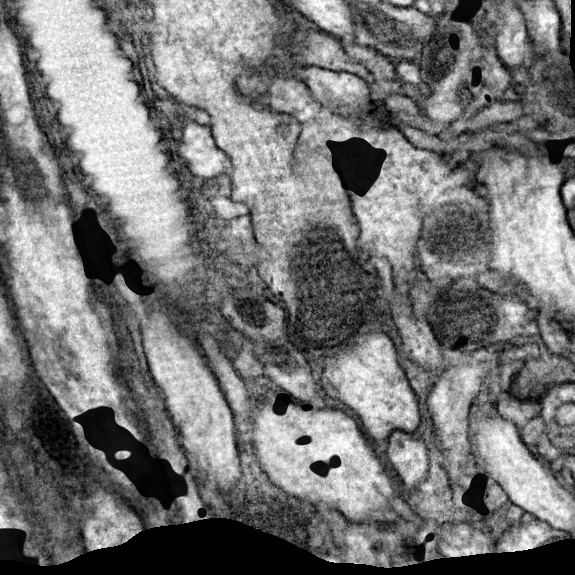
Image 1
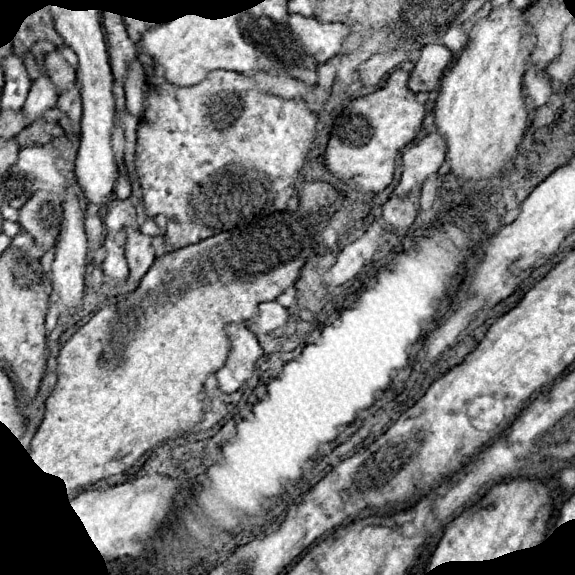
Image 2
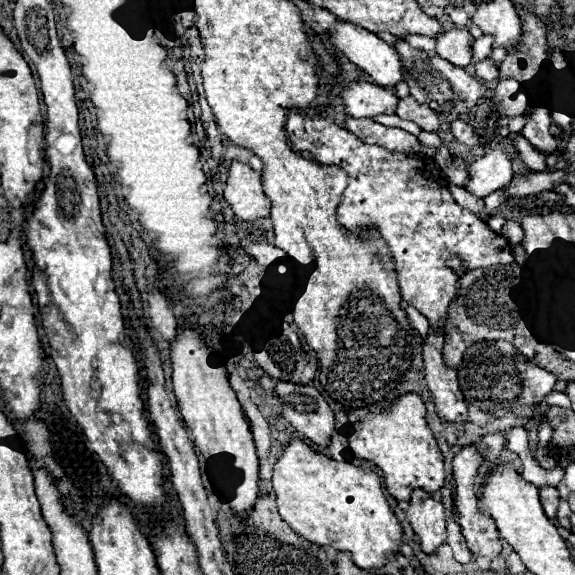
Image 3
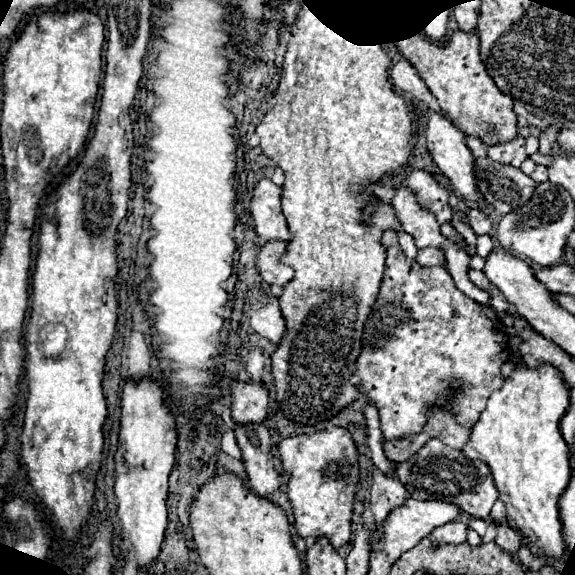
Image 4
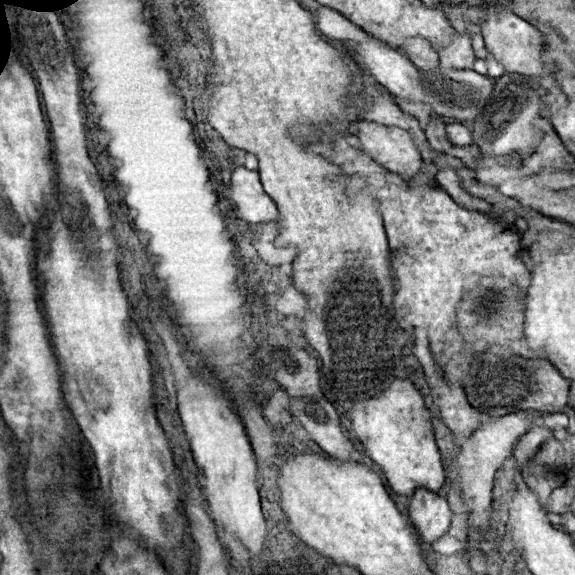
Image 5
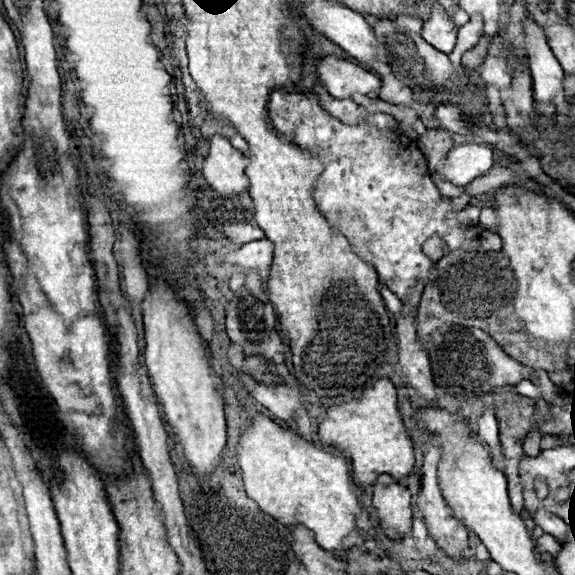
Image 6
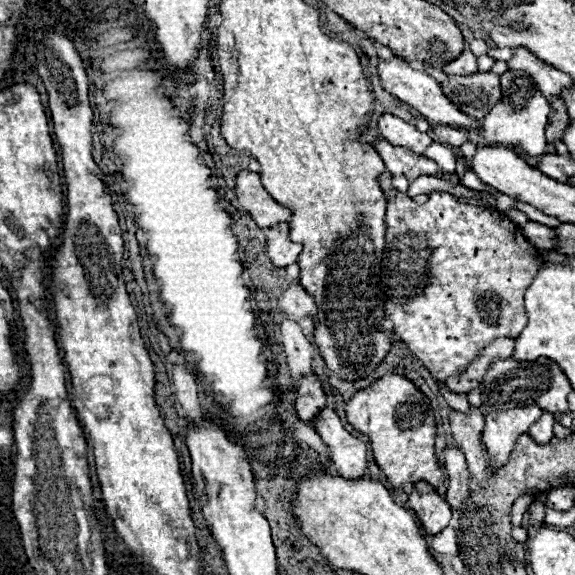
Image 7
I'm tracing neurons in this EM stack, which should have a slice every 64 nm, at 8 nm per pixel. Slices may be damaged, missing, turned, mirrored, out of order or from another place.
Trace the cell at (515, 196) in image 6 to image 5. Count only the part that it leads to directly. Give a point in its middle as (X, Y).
(568, 321)

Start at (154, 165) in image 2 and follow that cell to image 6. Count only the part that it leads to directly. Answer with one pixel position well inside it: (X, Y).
(377, 187)

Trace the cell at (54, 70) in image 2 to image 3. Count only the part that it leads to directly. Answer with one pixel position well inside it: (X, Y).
(537, 182)

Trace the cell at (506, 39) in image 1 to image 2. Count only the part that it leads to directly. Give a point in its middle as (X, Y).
(44, 93)

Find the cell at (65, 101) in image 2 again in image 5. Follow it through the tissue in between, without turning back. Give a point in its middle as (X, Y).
(551, 153)

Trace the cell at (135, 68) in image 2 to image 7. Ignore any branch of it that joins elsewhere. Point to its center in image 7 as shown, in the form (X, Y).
(538, 234)

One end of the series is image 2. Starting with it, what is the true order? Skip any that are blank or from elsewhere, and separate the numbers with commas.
2, 7, 4, 5, 1, 3, 6

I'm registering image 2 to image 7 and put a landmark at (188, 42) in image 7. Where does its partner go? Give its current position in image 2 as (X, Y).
(134, 500)

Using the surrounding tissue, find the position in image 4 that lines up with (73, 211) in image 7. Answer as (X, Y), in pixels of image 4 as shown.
(94, 159)

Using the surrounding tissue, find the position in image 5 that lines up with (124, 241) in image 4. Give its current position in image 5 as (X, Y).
(130, 277)

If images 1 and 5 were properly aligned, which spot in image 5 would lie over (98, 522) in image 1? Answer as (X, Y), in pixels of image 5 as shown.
(115, 556)

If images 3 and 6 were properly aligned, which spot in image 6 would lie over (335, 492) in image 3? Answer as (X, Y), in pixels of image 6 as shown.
(303, 473)

